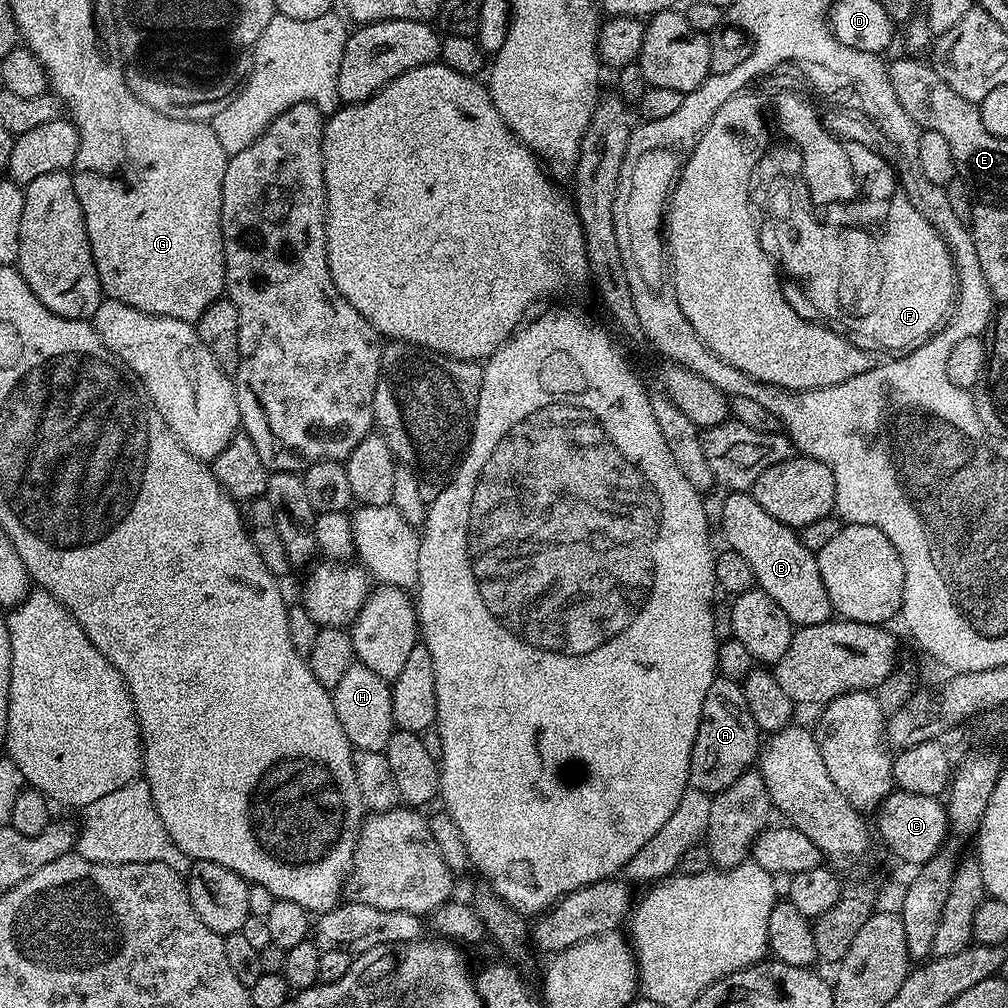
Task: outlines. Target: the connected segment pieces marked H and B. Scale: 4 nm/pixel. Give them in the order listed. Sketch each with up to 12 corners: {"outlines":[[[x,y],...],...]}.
{"outlines":[[[354,662],[331,689],[353,749],[384,752],[389,681]],[[729,492],[719,531],[793,625],[833,619],[797,529]]]}

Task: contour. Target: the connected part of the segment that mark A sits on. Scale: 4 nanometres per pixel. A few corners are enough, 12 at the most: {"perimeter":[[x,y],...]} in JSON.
{"perimeter":[[717,675],[689,785],[726,790],[757,763],[762,732],[741,685]]}

